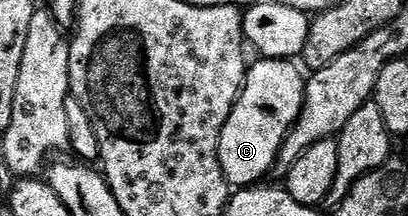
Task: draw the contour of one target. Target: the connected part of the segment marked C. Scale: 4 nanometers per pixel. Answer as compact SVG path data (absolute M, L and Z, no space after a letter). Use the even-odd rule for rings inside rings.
M262 59L255 66L247 68L246 81L242 85L242 93L238 102L232 107L232 115L228 115L228 123L224 123L220 135L218 158L224 171L226 181L232 187L254 187L265 173L269 174L276 163L276 155L288 135L288 131L296 123L302 113L302 98L306 96L304 73L297 69L293 60L276 61Z

